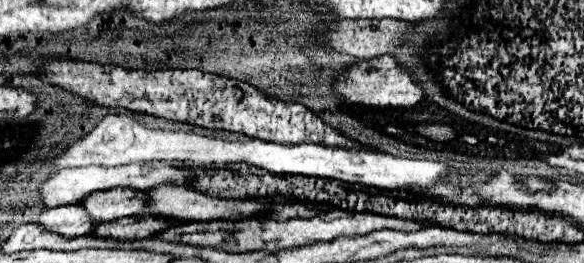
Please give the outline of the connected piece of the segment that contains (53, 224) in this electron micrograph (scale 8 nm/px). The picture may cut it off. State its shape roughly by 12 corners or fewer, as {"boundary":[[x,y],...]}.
{"boundary":[[83,205],[43,209],[41,225],[65,237],[91,235],[97,227]]}

